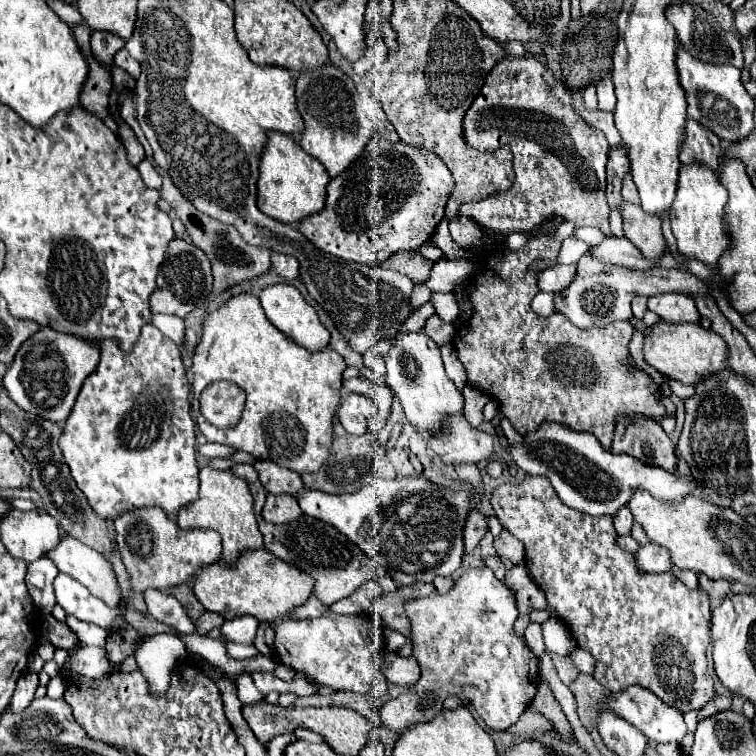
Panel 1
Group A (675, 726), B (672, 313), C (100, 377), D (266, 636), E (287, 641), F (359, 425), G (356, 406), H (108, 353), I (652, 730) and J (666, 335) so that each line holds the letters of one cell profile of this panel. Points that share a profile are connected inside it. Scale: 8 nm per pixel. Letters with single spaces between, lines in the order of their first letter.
A I
B
C H
D
E
F G
J

